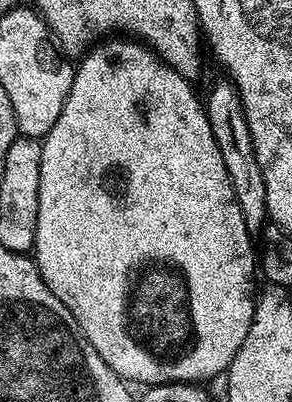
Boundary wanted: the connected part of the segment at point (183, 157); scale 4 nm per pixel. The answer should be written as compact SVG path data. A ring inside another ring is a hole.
M109 38L92 45L80 57L73 73L73 85L67 102L59 114L59 122L43 138L43 162L39 174L39 218L35 259L43 282L71 310L73 323L95 346L99 358L107 362L111 370L126 382L138 380L141 386L151 384L180 384L182 382L206 382L228 369L235 358L243 338L253 321L255 288L254 237L243 222L243 210L235 198L227 166L223 166L223 154L215 146L215 134L211 134L211 122L207 118L202 101L193 93L194 85L184 80L175 69L165 64L146 45L133 38Z

